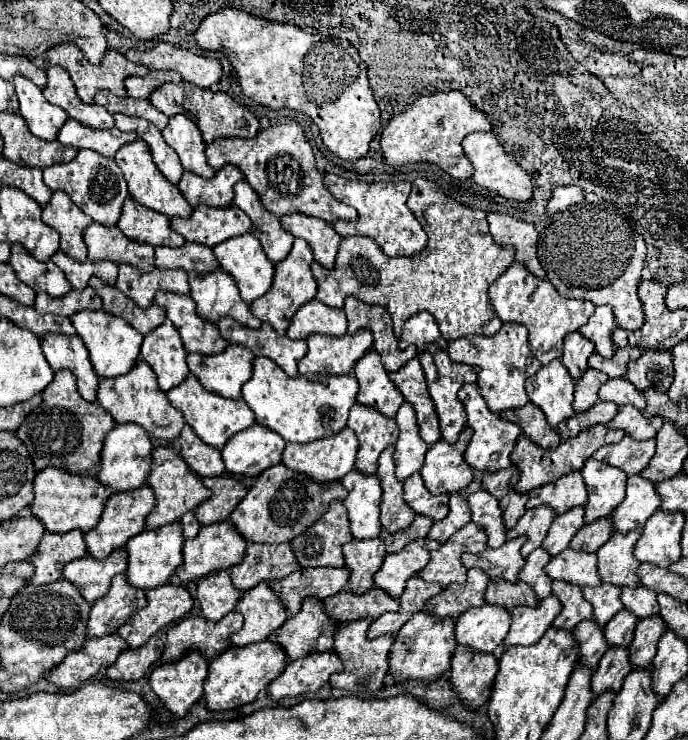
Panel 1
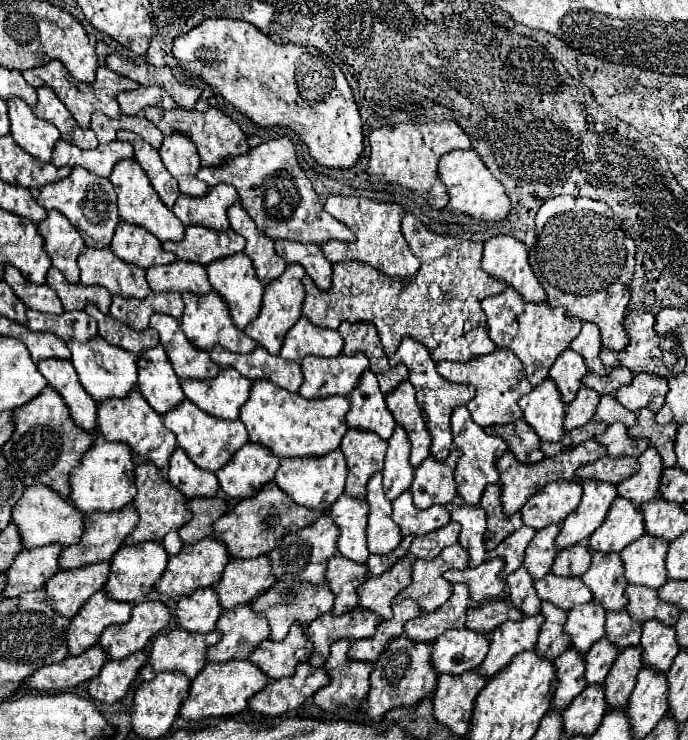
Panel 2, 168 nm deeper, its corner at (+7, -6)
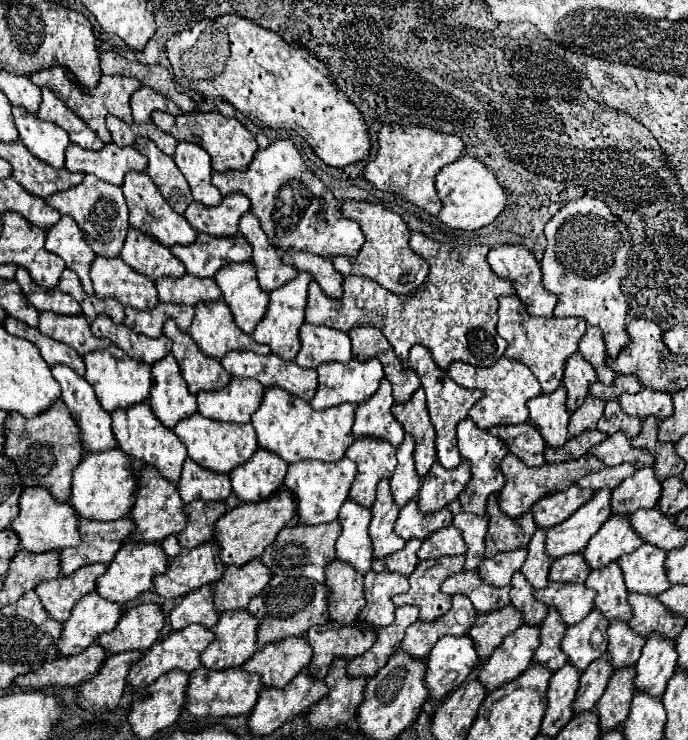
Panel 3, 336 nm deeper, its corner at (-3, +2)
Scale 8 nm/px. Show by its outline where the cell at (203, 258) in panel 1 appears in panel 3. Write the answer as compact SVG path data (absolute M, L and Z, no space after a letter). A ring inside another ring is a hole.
M185 274L183 278L163 278L163 282L157 282L157 296L165 304L195 306L199 302L219 300L221 292L213 278L191 278Z

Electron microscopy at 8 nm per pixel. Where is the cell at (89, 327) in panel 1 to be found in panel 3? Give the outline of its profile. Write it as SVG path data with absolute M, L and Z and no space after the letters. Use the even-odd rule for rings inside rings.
M117 346L99 350L99 354L87 354L85 366L85 380L93 386L101 408L109 414L119 408L129 408L133 404L147 402L151 388L151 366L139 366L139 362L131 362L131 358L127 358L127 354L123 354L123 350L119 350Z

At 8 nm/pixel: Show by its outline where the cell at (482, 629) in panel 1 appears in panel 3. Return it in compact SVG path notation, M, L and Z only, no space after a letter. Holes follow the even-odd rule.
M447 636L433 646L425 664L429 698L439 702L467 680L469 672L477 664L477 650L467 636Z

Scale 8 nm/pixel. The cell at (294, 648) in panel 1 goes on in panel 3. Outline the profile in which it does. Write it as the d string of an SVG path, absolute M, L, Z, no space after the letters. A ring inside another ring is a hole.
M287 638L285 642L267 644L261 652L249 658L241 670L261 676L265 688L283 688L311 662L313 650L305 638Z

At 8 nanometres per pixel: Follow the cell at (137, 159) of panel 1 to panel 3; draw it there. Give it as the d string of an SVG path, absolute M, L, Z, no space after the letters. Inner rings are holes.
M127 172L125 182L123 182L123 194L129 206L129 226L155 238L159 244L171 248L175 244L187 246L193 244L197 238L197 232L191 228L191 224L185 220L185 216L175 214L171 210L171 206L163 200L163 196L159 194L157 186L147 178L145 172Z

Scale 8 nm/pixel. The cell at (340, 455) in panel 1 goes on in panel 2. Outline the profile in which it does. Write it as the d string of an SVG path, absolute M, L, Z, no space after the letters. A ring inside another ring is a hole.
M339 448L333 450L333 454L325 454L325 458L281 458L279 464L281 466L275 474L277 486L301 506L313 510L329 510L331 504L339 498L339 494L343 494L347 462Z

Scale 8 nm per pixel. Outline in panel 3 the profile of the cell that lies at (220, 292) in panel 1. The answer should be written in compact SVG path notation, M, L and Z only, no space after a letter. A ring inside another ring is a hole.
M223 300L211 302L211 306L195 306L195 318L189 334L205 356L217 360L233 350L249 350L263 356L271 354L269 346L257 344L249 334L243 334L235 326L233 314Z

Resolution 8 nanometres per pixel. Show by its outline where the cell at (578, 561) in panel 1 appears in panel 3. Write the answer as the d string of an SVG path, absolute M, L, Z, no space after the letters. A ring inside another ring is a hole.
M549 584L547 588L537 590L535 598L545 606L555 608L565 626L573 626L593 610L595 594L583 584Z

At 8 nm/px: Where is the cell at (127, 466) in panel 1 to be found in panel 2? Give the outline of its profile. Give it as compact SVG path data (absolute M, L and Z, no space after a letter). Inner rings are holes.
M97 442L81 460L81 466L71 474L71 502L83 512L97 512L97 510L119 510L127 506L137 490L135 490L135 464L133 464L133 450L125 442Z

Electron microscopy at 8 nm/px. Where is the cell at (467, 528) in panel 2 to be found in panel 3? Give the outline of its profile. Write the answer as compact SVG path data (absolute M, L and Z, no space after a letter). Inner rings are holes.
M457 514L453 516L453 526L463 532L463 540L467 544L467 556L463 570L475 570L485 552L485 532L487 532L487 518L475 518L475 514Z

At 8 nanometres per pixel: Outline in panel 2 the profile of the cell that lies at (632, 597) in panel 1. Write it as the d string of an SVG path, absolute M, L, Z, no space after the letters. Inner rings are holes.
M607 610L605 634L607 634L607 638L609 638L613 644L617 644L619 648L639 644L641 626L643 626L643 622L633 620L627 610L617 610L617 612Z

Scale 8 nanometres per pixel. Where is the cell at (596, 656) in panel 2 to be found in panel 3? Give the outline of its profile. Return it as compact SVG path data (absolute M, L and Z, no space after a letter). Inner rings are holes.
M607 654L599 660L595 660L579 678L579 690L575 694L575 702L573 702L573 712L581 714L581 712L591 712L597 704L597 700L601 698L601 694L605 692L605 686L611 678L613 670L611 664L607 662Z

